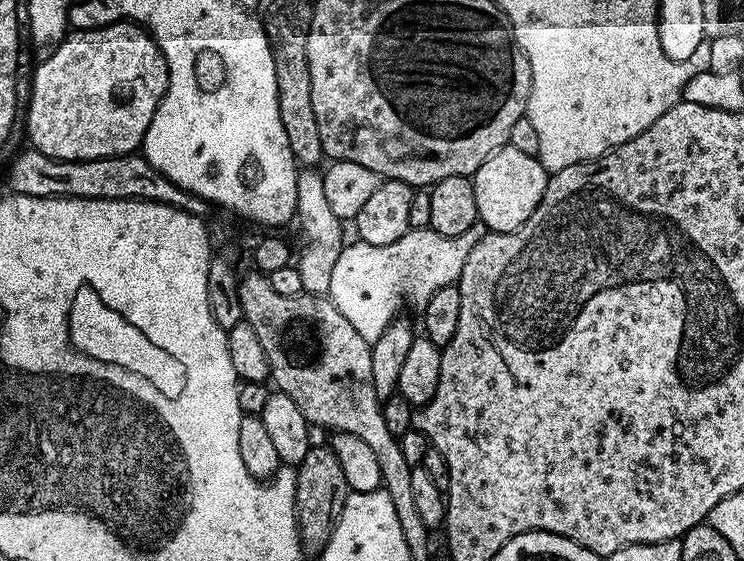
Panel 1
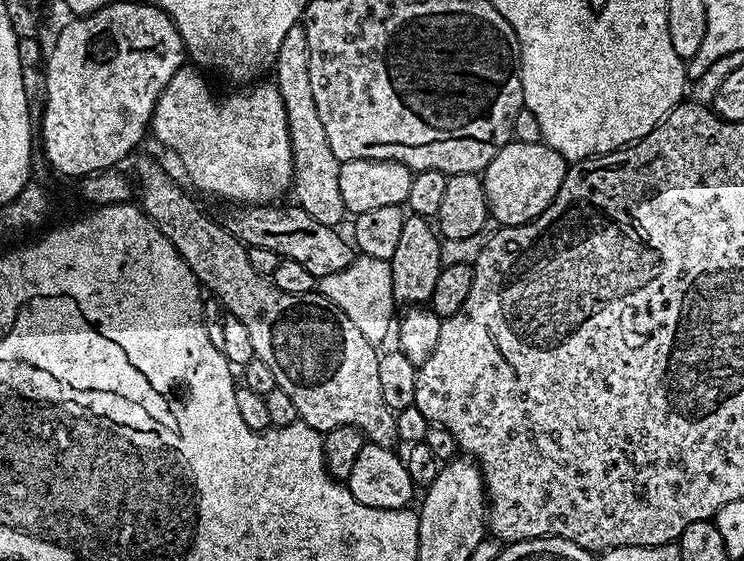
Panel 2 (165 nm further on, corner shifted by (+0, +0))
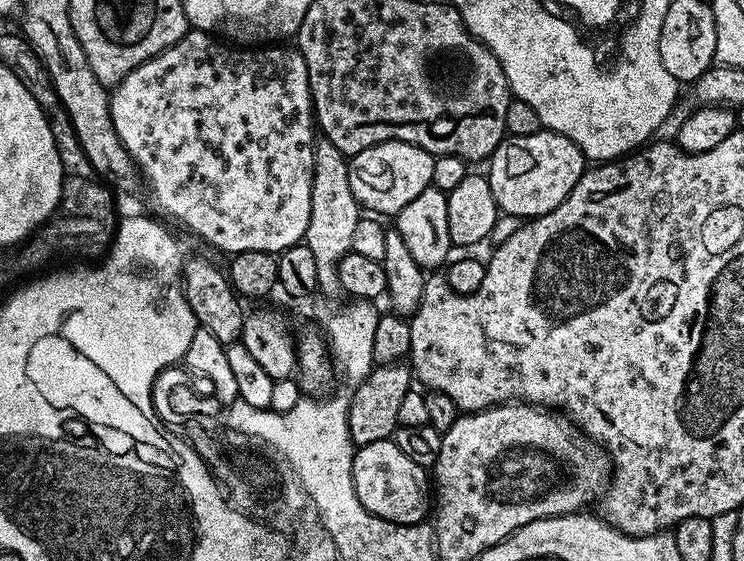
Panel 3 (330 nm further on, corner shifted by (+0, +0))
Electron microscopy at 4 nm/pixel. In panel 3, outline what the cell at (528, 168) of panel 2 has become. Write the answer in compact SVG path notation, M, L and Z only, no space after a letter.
M541 130L525 136L508 136L500 141L487 161L486 175L490 182L490 190L494 190L494 202L501 213L508 216L524 216L520 218L535 218L545 216L550 210L554 210L570 194L570 190L586 171L586 157L582 150L570 138L566 138L557 132Z

